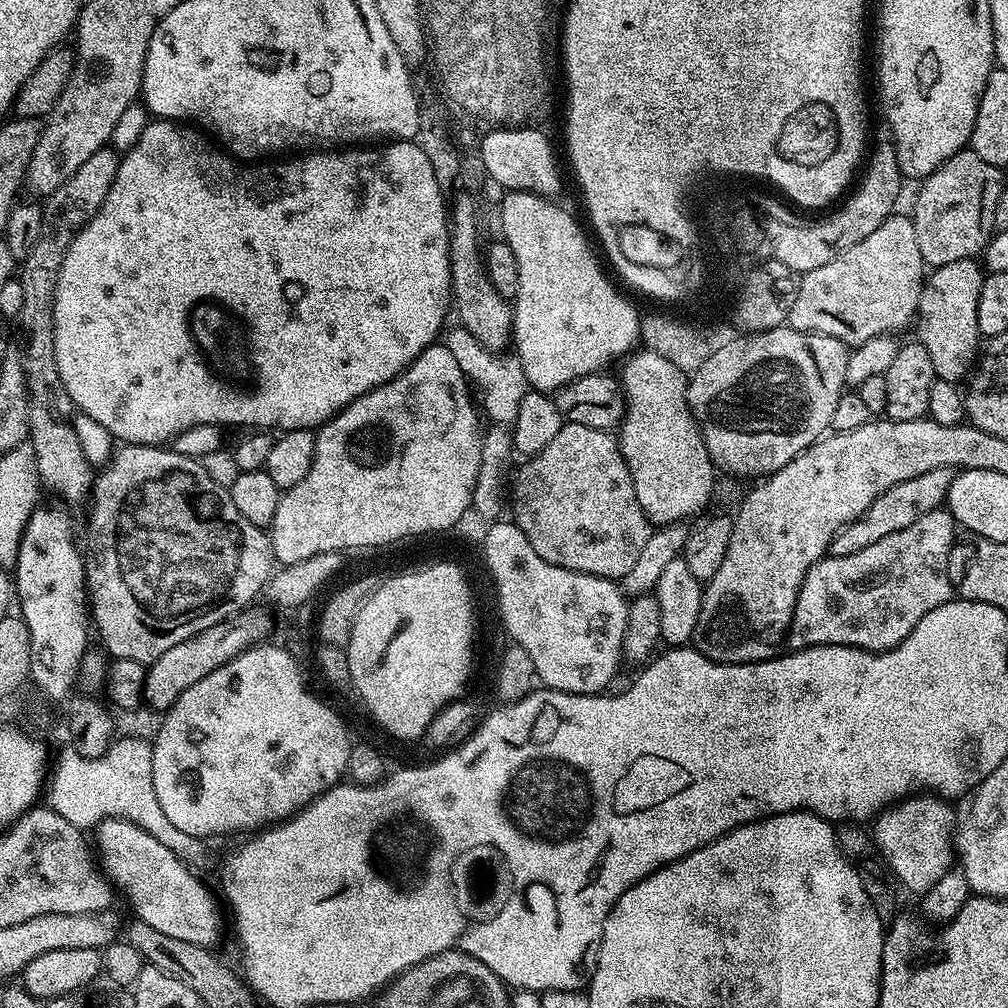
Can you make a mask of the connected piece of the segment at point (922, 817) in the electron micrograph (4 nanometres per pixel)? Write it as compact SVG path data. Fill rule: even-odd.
M913 794L889 804L879 816L875 817L871 825L873 828L870 828L870 832L879 855L884 857L893 877L917 894L930 891L944 874L954 868L954 829L958 824L958 812L948 804L951 803L947 799L935 794Z

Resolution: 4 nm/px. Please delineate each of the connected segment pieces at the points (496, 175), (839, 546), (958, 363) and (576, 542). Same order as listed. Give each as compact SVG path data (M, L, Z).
M536 126L527 128L498 128L485 131L480 144L480 160L492 180L501 184L501 189L513 192L533 192L549 198L559 197L560 172L556 169L556 156L552 144Z
M950 468L926 470L926 474L918 474L916 478L906 478L906 482L898 482L898 486L890 486L890 490L878 494L878 498L870 502L870 506L857 520L851 520L846 527L836 532L827 555L854 554L857 550L866 550L866 546L886 538L886 534L898 534L898 530L906 530L906 526L918 522L922 514L930 514L947 501L953 475L953 469Z
M958 259L956 262L947 263L946 266L933 269L925 279L923 292L919 298L916 315L918 326L917 341L926 347L930 354L930 362L934 365L937 379L957 383L963 376L967 377L975 360L982 337L978 330L978 298L981 297L981 287L984 284L984 272L975 259Z
M565 422L558 430L558 434L554 434L554 438L550 438L550 442L546 442L546 446L542 446L542 450L538 454L527 457L523 463L524 465L516 472L516 485L513 488L511 485L510 502L512 498L514 521L521 528L523 534L526 534L526 538L530 540L530 545L533 546L535 553L541 558L546 558L546 562L550 562L554 566L562 566L575 572L585 572L586 574L609 578L623 578L634 566L634 562L638 558L638 550L642 550L642 546L646 546L650 525L638 498L634 494L634 482L620 453L619 439L611 431L603 428L591 428L590 426Z

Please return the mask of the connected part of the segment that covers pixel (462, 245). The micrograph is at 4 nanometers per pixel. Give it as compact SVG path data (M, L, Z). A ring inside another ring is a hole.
M457 191L450 200L448 214L448 257L450 258L450 278L452 279L451 303L459 327L466 329L486 350L503 353L504 348L513 343L512 310L513 305L503 300L494 290L488 273L484 271L480 228L476 225L476 200L468 192Z

